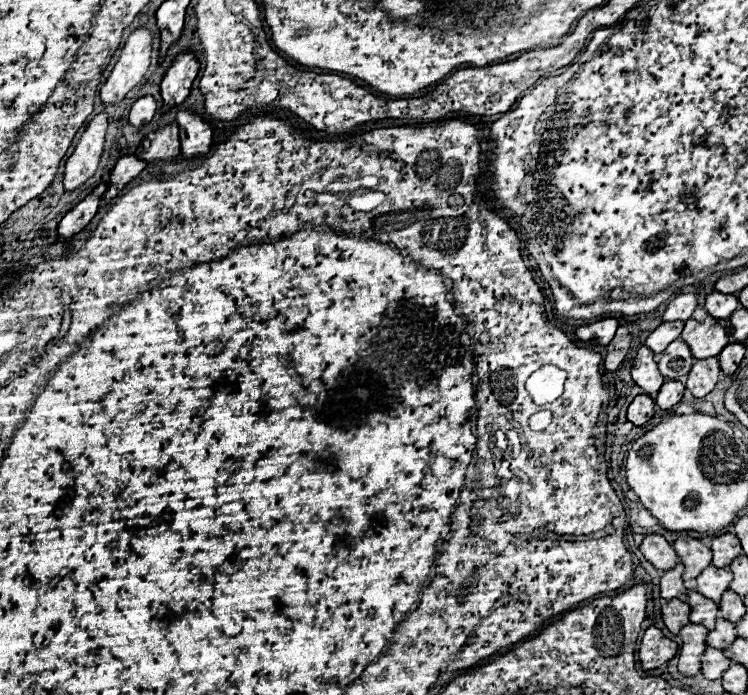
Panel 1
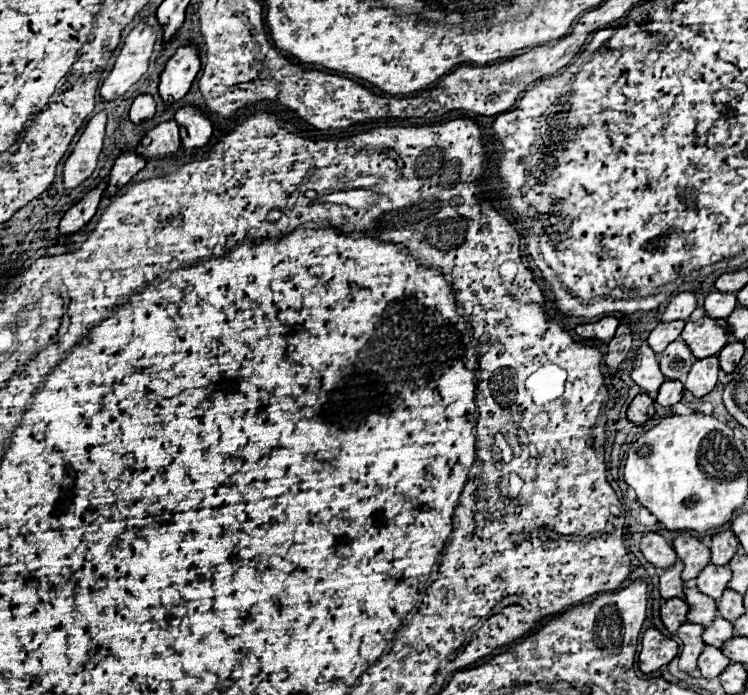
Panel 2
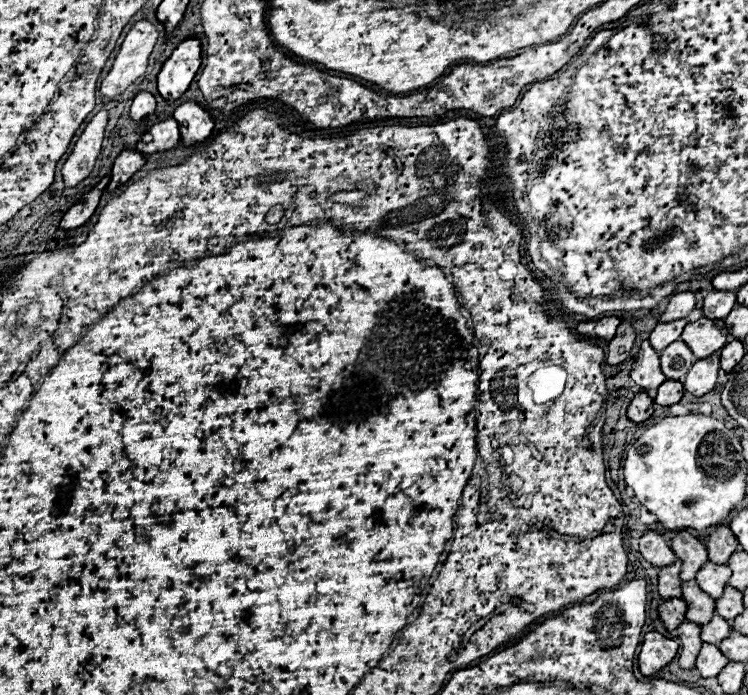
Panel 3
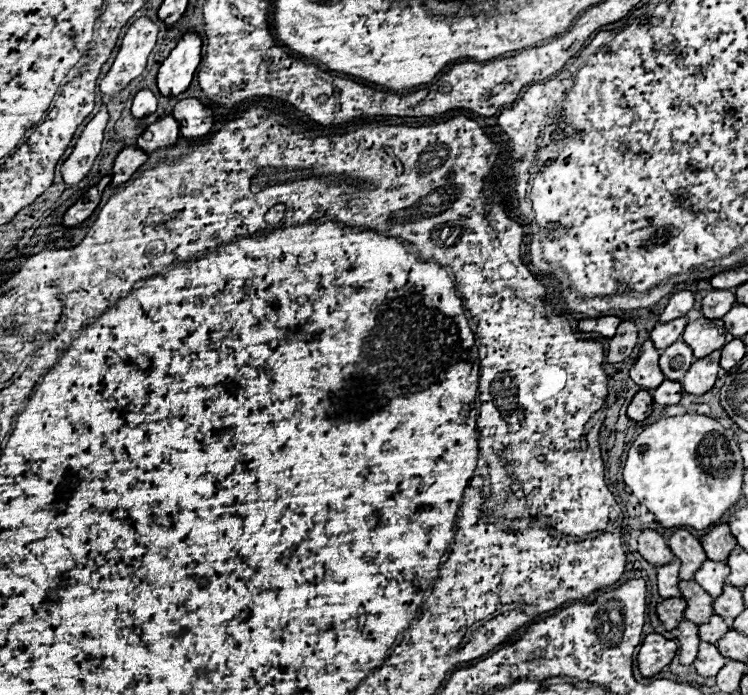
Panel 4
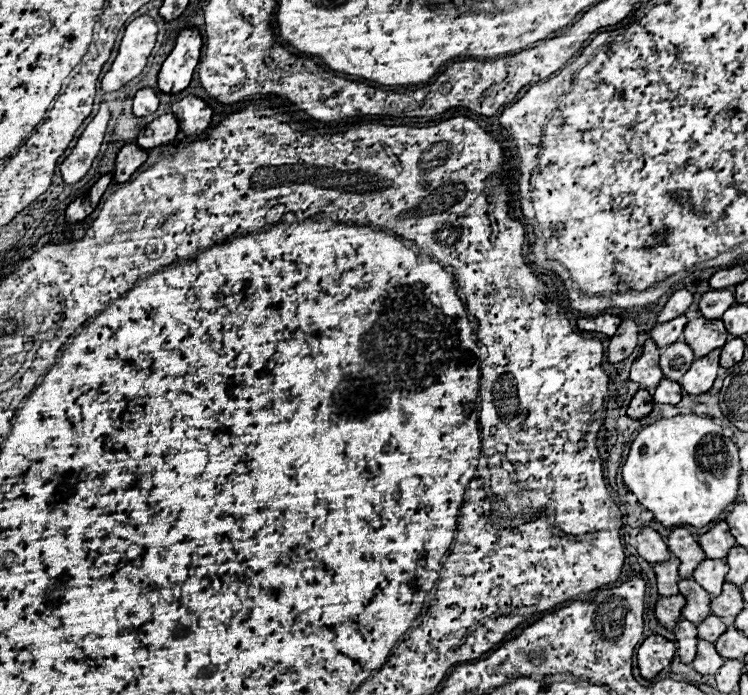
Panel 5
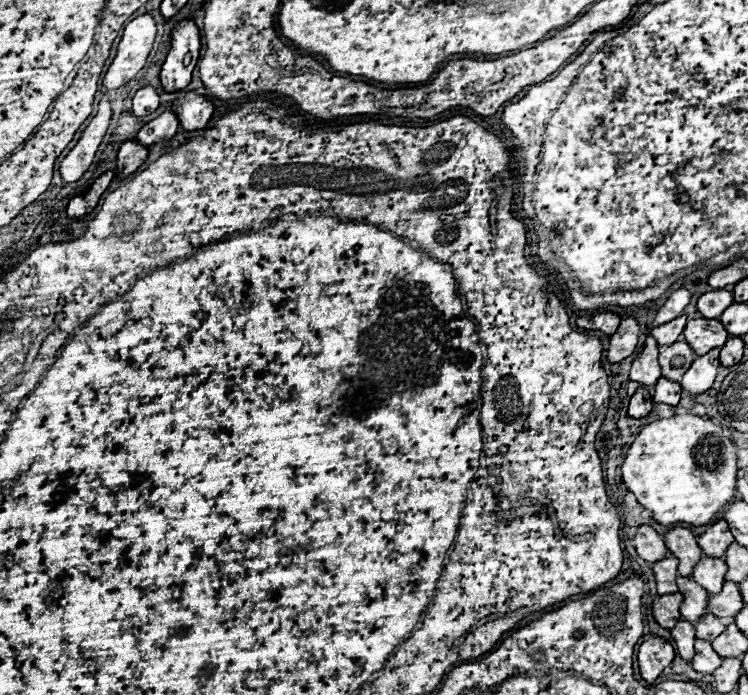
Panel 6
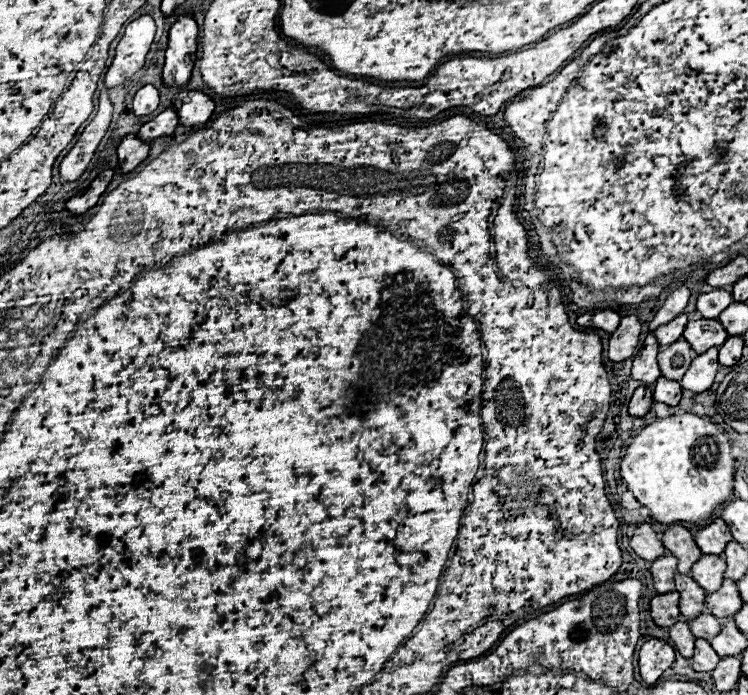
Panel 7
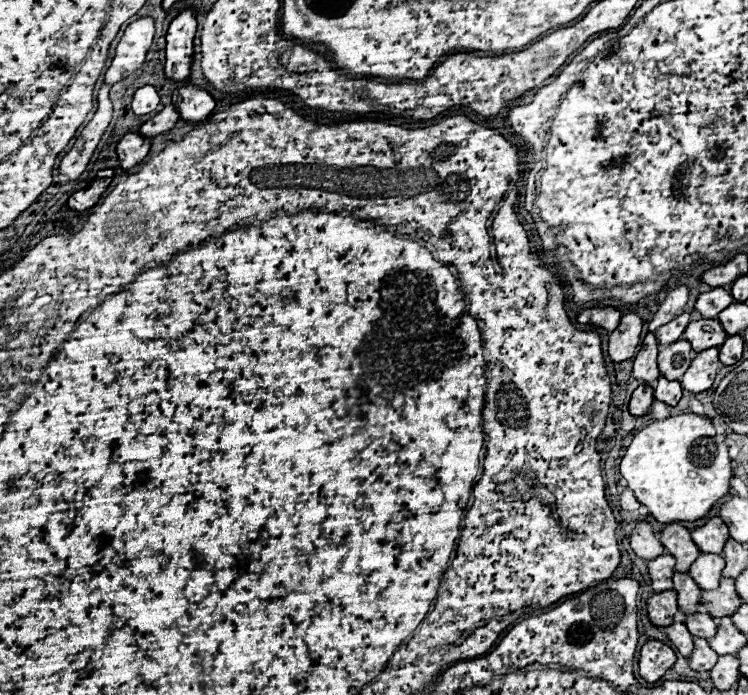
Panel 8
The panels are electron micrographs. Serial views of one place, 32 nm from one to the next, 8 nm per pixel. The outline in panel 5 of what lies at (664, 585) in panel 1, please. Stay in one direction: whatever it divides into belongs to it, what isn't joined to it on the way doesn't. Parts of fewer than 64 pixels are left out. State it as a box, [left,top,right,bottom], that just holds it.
[654,556,678,596]

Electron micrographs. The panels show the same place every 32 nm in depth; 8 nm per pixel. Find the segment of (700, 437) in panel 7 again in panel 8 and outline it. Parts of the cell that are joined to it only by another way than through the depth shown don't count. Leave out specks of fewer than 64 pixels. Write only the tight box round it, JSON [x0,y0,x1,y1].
[620,414,732,524]

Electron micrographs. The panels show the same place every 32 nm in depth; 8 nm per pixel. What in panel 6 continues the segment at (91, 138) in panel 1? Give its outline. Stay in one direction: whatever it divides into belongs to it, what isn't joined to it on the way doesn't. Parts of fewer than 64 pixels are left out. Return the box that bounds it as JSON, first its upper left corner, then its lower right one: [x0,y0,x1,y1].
[60,94,112,182]

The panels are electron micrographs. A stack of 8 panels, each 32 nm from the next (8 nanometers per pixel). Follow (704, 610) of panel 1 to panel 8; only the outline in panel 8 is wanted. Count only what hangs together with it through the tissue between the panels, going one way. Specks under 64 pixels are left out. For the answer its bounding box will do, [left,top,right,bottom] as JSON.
[674,572,700,614]

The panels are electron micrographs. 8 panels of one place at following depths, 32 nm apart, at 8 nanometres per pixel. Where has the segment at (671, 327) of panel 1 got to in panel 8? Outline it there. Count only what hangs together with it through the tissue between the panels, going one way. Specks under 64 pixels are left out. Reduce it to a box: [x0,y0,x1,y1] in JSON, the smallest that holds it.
[656,312,690,344]

